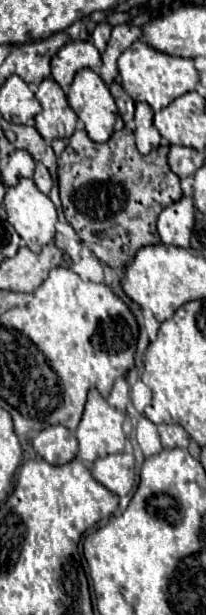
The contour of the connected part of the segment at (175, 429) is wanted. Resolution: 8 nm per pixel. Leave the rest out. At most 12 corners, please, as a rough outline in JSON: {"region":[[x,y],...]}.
{"region":[[154,424],[163,448],[186,448],[190,434],[182,424]]}

